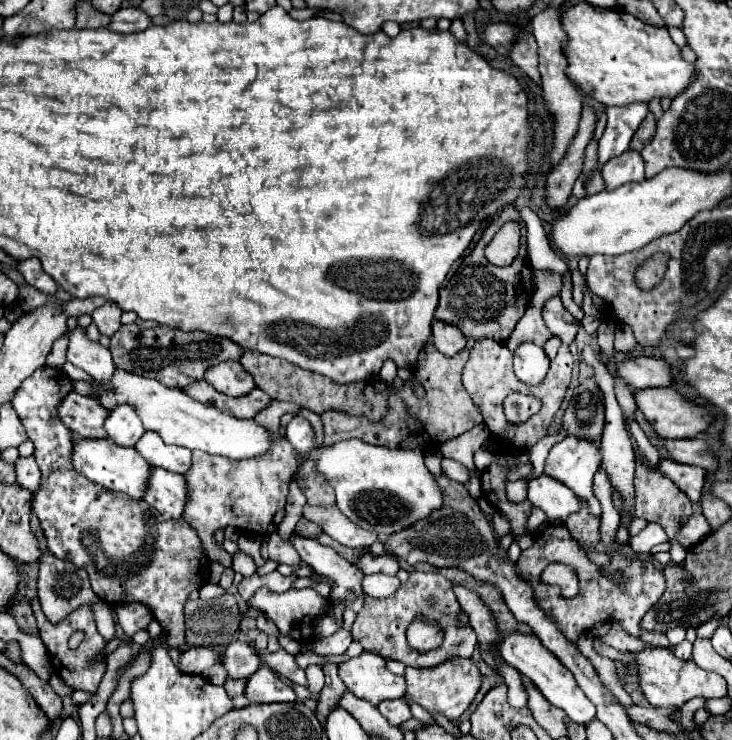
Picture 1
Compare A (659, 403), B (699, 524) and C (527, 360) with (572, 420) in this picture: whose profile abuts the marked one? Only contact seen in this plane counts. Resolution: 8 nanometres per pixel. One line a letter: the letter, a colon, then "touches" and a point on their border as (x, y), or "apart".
A: apart
B: apart
C: apart

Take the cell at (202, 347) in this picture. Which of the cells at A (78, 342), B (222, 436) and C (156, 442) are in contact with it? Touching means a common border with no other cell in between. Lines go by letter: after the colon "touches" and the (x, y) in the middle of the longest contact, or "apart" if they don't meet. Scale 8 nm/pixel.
A: touches (112, 359)
B: touches (150, 378)
C: apart

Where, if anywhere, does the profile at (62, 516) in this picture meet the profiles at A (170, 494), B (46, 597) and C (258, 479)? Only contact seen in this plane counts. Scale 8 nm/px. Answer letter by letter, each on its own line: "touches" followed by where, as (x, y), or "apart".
A: touches (158, 512)
B: touches (80, 568)
C: touches (199, 538)

